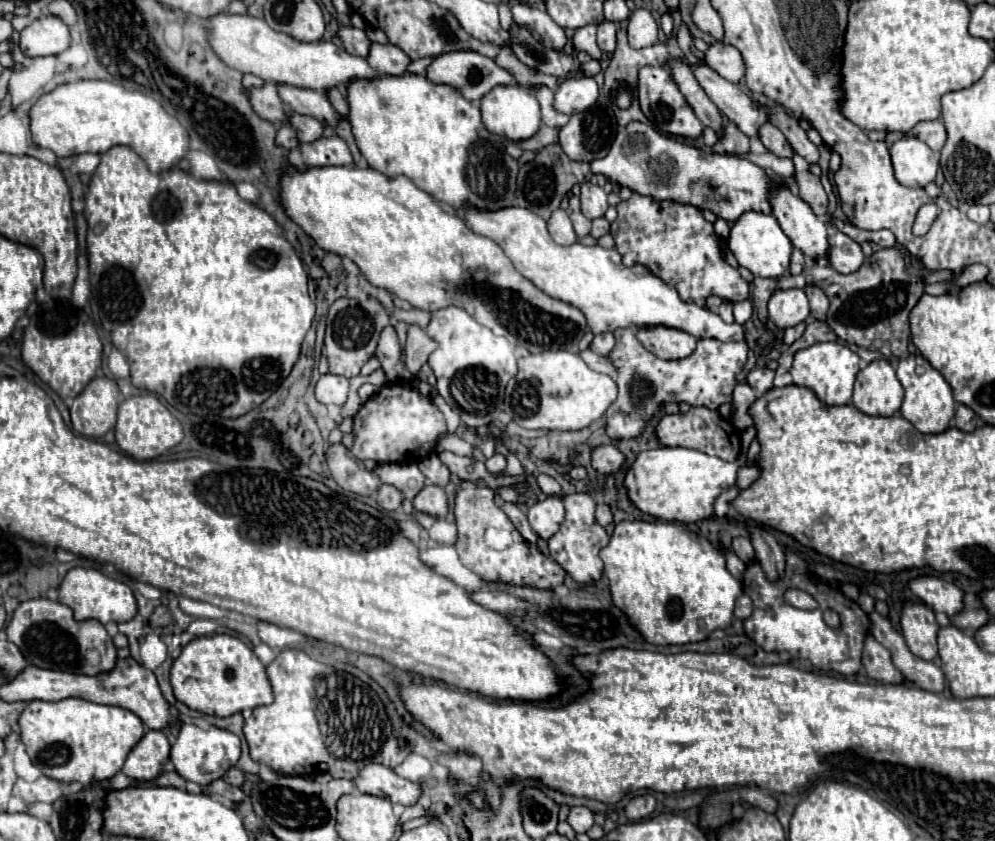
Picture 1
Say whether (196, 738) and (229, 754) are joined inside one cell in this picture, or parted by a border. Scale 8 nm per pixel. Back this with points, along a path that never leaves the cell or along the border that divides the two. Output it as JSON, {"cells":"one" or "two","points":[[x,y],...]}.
{"cells":"one","points":[[230,742]]}

